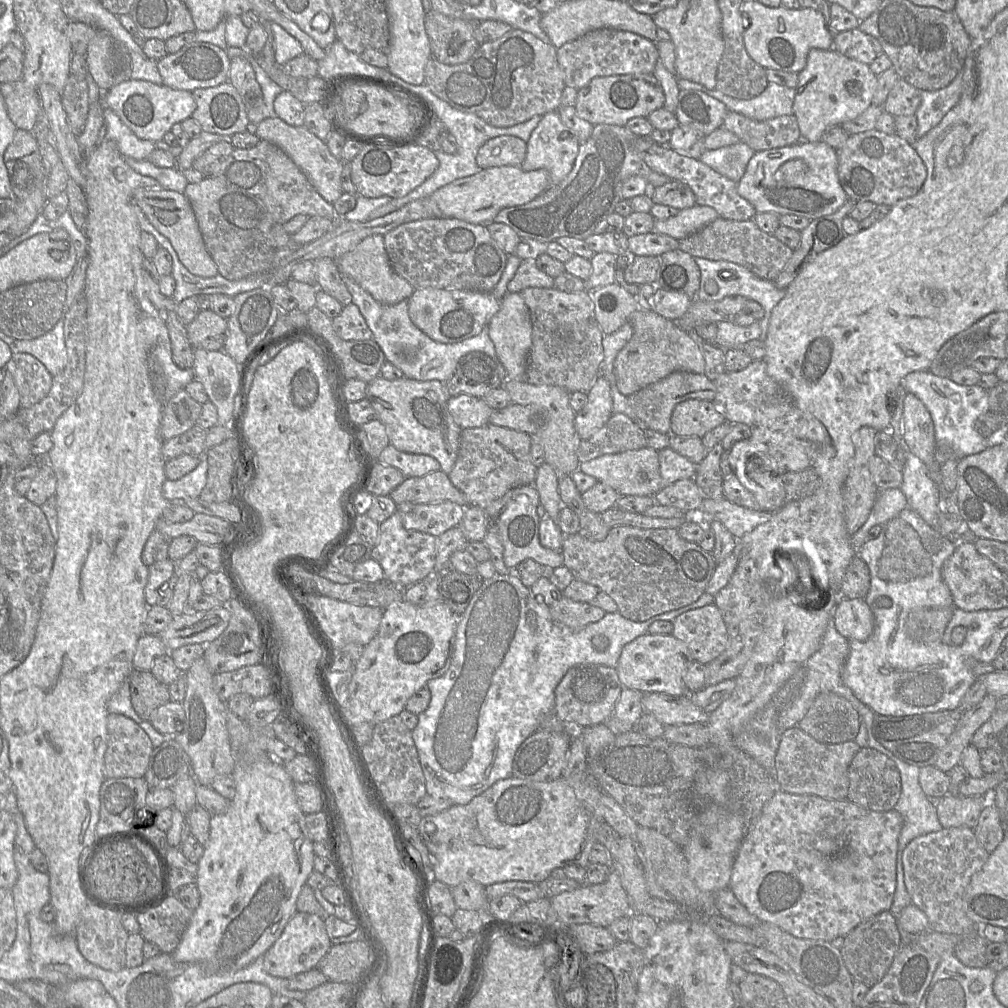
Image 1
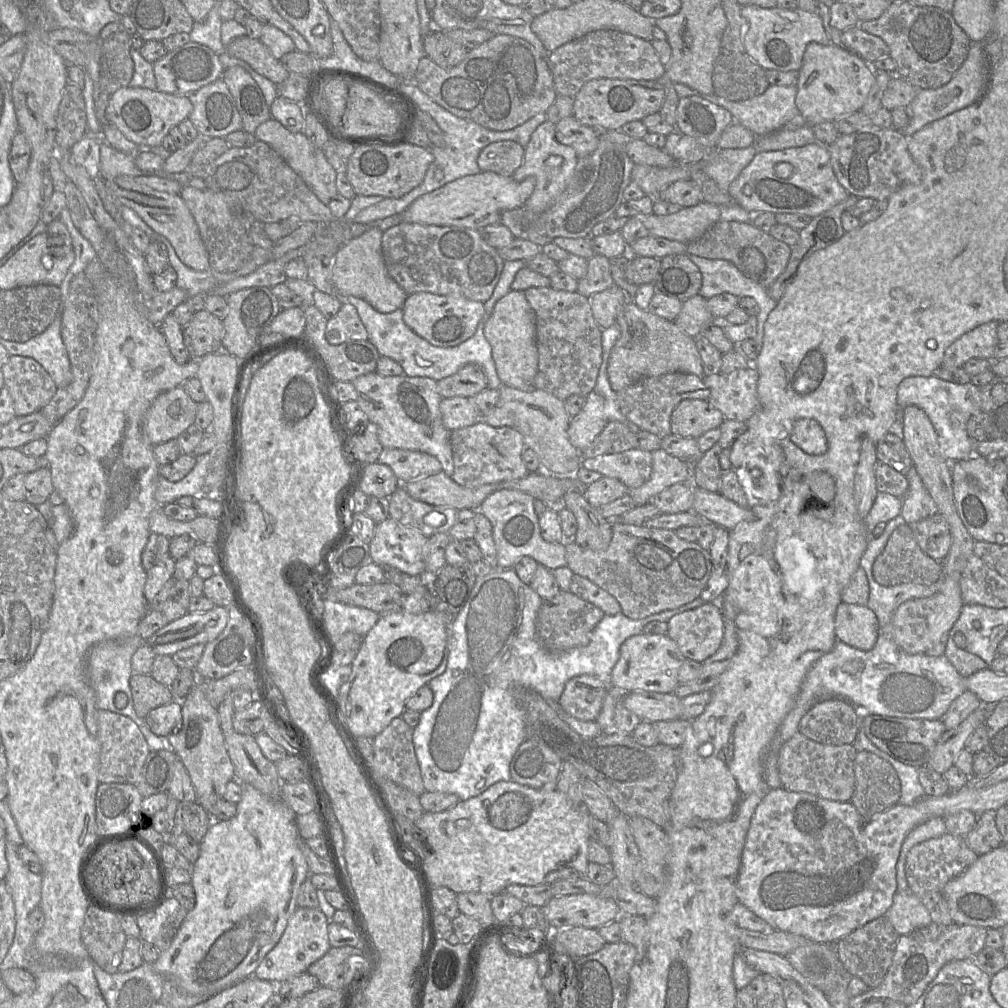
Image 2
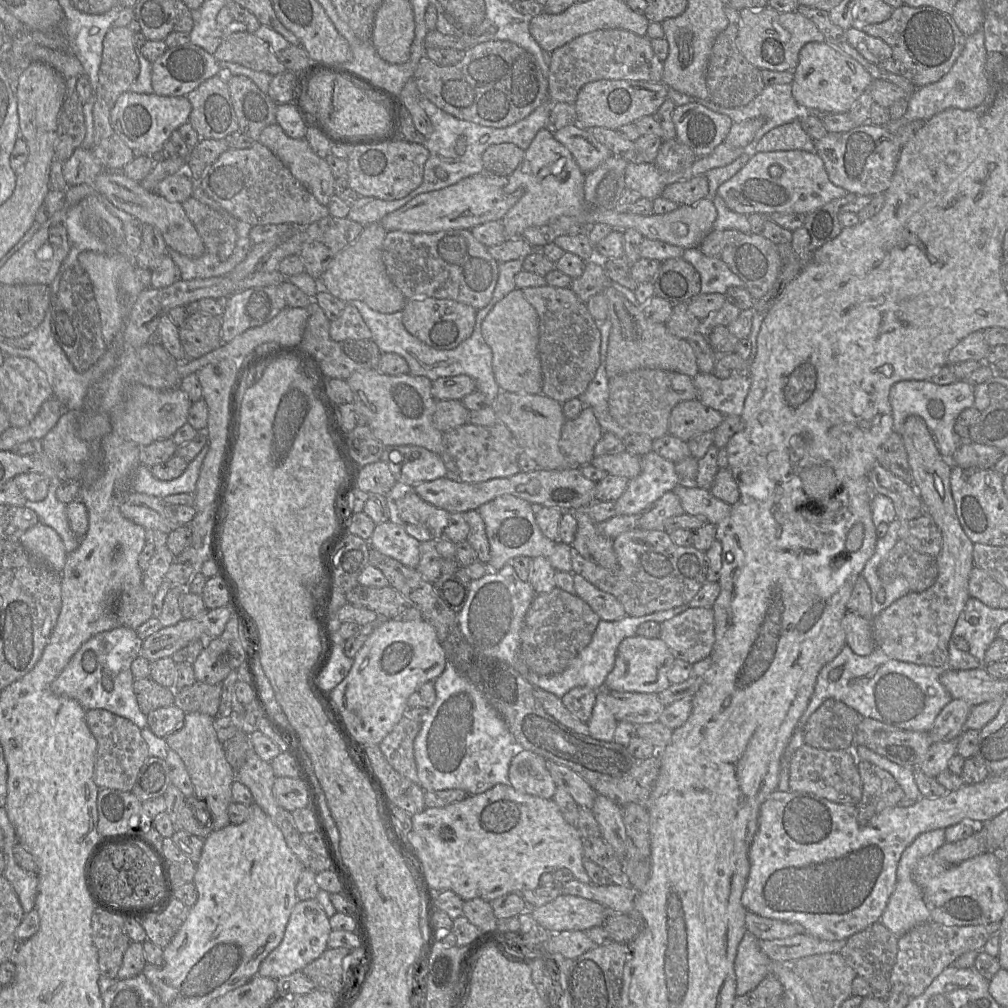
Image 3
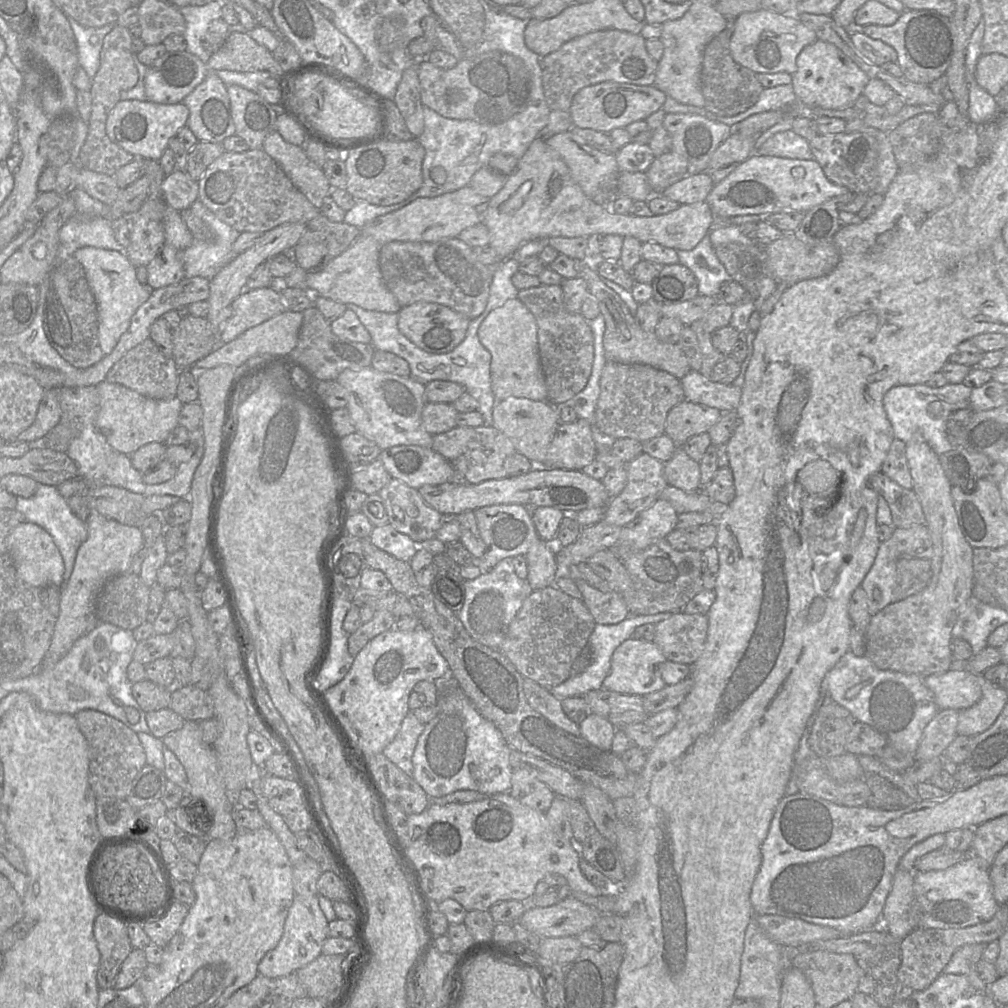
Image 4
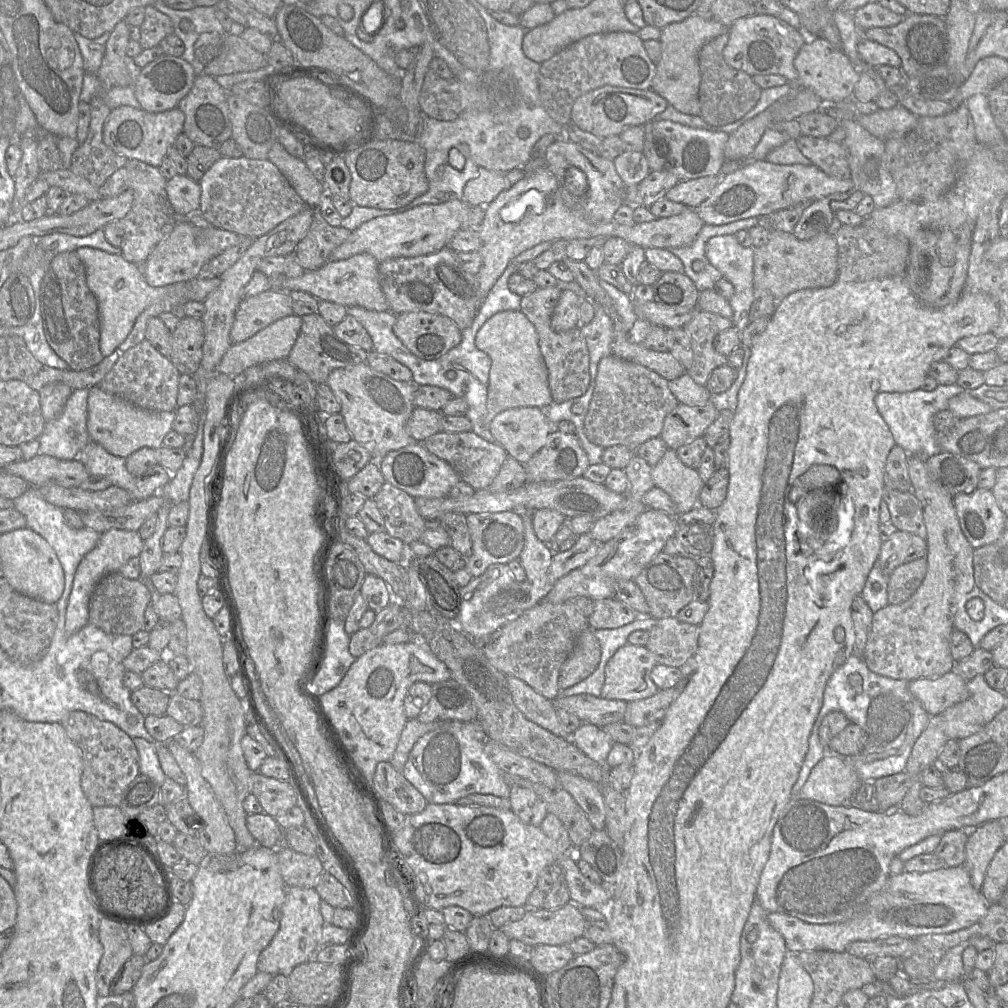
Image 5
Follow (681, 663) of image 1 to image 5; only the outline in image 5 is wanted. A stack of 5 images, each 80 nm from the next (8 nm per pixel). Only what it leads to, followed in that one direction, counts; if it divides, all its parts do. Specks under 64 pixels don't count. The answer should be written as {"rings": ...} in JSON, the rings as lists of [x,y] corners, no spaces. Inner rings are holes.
{"rings":[[[626,643],[606,664],[601,697],[630,703],[655,695],[660,690],[651,679],[656,665],[655,655],[646,646]]]}

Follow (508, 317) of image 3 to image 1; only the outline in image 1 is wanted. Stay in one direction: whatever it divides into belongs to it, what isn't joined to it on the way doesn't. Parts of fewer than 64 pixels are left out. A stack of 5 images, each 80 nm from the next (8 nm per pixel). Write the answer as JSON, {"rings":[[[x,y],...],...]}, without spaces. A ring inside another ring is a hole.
{"rings":[[[507,293],[501,300],[499,311],[491,318],[489,337],[494,343],[498,359],[506,371],[508,380],[524,381],[527,358],[532,344],[530,313],[521,293]]]}

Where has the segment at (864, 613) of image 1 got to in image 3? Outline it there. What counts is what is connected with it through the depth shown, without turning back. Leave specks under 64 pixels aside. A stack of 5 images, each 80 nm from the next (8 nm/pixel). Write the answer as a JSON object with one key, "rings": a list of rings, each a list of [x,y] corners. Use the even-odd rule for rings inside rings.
{"rings":[[[847,611],[842,619],[846,645],[857,655],[867,656],[876,648],[871,619]]]}

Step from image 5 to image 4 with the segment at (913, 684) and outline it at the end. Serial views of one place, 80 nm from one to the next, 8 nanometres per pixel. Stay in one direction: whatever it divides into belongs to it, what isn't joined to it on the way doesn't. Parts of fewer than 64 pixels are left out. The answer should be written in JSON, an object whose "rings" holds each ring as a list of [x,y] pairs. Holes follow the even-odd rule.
{"rings":[[[951,670],[924,678],[934,694],[939,710],[963,710],[975,705],[982,696],[979,675],[968,670]]]}

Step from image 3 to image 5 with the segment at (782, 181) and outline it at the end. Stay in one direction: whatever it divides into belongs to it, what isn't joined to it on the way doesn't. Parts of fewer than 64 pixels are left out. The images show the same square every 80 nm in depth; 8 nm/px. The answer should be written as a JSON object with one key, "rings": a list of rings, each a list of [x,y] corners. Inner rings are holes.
{"rings":[[[767,160],[751,162],[741,169],[721,177],[711,195],[695,208],[705,224],[722,225],[750,217],[769,215],[775,211],[791,207],[804,207],[806,204],[822,199],[830,194],[848,192],[858,189],[852,177],[838,179],[827,175],[814,164],[774,164]]]}

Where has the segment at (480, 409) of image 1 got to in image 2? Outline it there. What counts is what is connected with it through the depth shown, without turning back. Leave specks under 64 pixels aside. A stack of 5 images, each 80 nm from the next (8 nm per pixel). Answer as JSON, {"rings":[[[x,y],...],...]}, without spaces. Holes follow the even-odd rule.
{"rings":[[[468,397],[442,398],[439,409],[443,424],[449,431],[474,425],[481,416]]]}

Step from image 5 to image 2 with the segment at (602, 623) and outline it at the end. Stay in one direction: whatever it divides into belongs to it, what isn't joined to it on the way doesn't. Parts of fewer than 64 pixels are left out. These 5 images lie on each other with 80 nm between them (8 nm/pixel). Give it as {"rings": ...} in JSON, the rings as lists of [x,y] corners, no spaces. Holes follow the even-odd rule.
{"rings":[[[573,575],[569,592],[592,603],[606,615],[621,612],[621,606],[614,596],[580,575]]]}

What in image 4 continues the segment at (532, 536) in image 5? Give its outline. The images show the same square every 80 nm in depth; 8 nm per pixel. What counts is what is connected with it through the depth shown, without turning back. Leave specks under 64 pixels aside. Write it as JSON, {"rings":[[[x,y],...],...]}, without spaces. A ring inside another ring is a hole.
{"rings":[[[542,539],[536,540],[525,554],[531,588],[540,590],[553,585],[557,579],[555,547]]]}

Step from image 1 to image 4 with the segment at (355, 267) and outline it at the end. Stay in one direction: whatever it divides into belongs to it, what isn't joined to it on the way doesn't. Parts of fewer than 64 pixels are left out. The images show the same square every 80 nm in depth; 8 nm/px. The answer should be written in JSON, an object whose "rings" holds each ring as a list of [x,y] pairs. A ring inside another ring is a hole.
{"rings":[[[358,237],[340,255],[333,258],[322,270],[308,273],[305,289],[314,296],[322,296],[343,304],[355,304],[363,309],[398,313],[401,305],[386,287],[379,265],[382,245],[372,237]]]}

